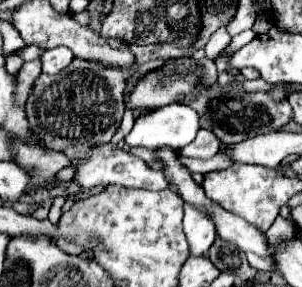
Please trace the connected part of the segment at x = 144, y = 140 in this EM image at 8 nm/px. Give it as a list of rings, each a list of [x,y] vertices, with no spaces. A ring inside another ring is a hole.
[[[167,104],[165,108],[143,112],[125,136],[125,142],[127,146],[143,146],[149,150],[161,146],[181,150],[195,140],[199,128],[199,114],[191,106]]]

